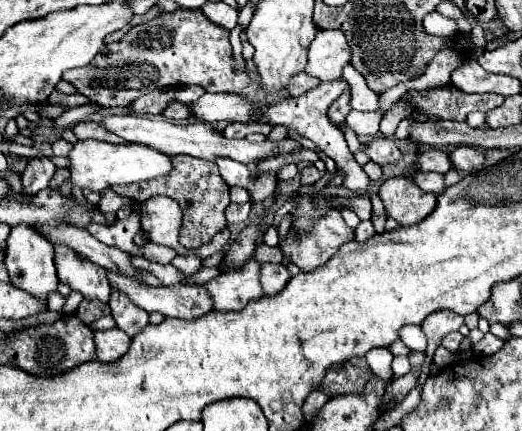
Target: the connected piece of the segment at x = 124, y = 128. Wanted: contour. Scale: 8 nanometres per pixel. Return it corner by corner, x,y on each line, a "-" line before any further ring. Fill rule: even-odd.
105,115
99,123
107,131
119,135
121,139
125,139
129,143
149,145
151,149
157,149
157,151
167,153
167,155
185,153
185,155
191,155
191,157
203,157
207,161
215,161
215,157
229,157
229,159
235,159
239,163
249,163
249,161
255,161
255,159
265,159
265,157
271,157
271,155
289,153
289,151
295,151
299,147
299,143
293,141
291,137
287,137
279,145
273,145
269,139
265,143
249,143
247,139
225,139
223,135
215,135
213,127
207,125
207,123
177,125
177,123
171,123
167,119
155,121
155,119
147,119
147,117
139,117
139,115

